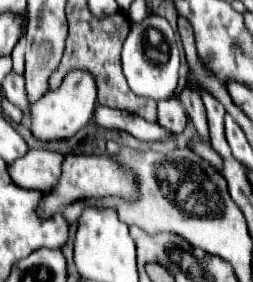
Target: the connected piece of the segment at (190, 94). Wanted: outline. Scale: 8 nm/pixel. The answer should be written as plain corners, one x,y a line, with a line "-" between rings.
183,87
183,91
179,93
179,99
185,105
185,111
189,115
189,119
195,123
199,137
203,141
209,141
209,131
207,131
207,117
205,117
205,107
201,101
201,91
187,91

